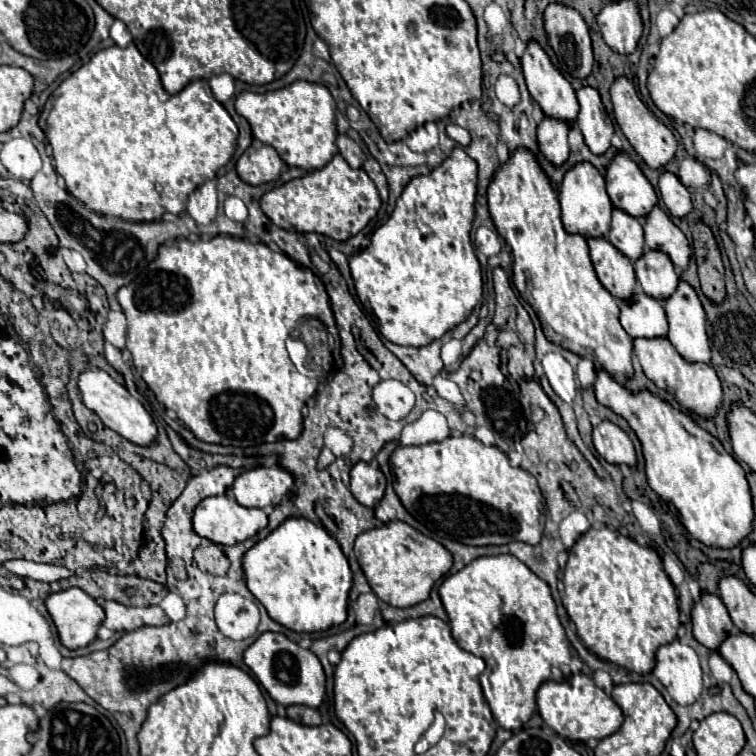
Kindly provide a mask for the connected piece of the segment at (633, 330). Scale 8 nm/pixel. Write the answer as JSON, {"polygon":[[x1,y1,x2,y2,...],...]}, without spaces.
{"polygon":[[634,294,630,302,620,302,620,324,630,338,666,338,666,314,658,300]]}

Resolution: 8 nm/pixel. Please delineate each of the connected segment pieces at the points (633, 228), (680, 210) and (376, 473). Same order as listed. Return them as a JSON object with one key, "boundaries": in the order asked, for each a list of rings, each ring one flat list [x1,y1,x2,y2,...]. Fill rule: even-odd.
{"boundaries":[[[614,210,608,242,618,248,618,252,622,252,628,260,638,260,638,256,642,256,644,252,642,222,624,214,622,210]],[[662,172,658,188,660,188,662,200,664,200,666,208,668,208,668,212,674,218,686,218,692,212,690,192,686,190,686,186,682,186,678,176,674,176,670,172]],[[358,462,352,466,350,488,362,506,374,510,384,496,384,486,386,478,378,468,370,466,368,462]]]}

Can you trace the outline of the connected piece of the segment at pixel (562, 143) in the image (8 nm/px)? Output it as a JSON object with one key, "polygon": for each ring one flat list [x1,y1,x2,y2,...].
{"polygon":[[544,118,538,126,538,148,548,162,562,166,568,160,568,126,562,120]]}

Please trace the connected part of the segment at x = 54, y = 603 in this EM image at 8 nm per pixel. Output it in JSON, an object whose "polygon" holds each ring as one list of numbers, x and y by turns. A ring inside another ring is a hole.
{"polygon":[[68,588,48,596,46,610,56,626,60,644,68,650,88,646,104,620,104,610,80,588]]}

